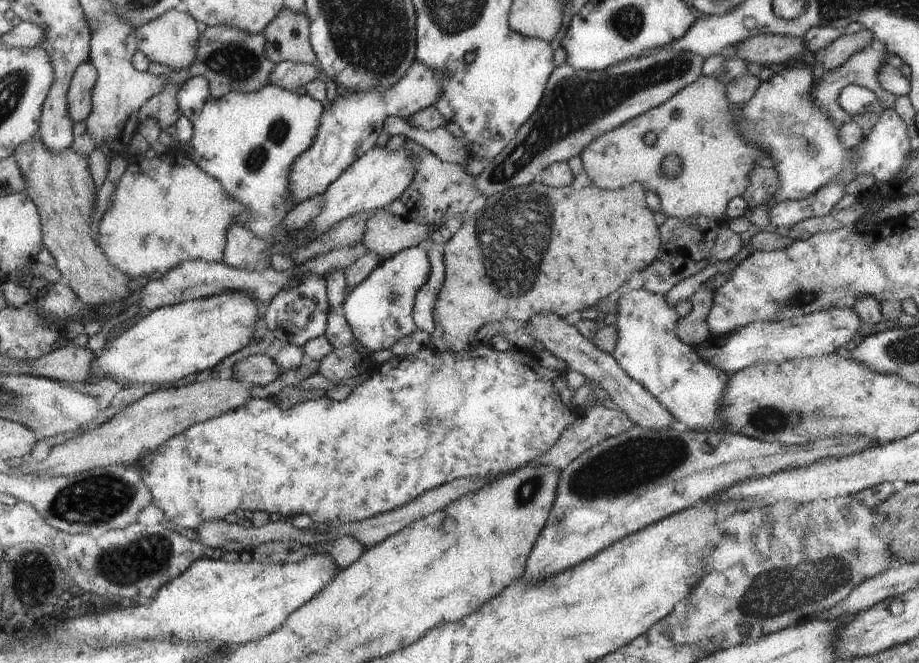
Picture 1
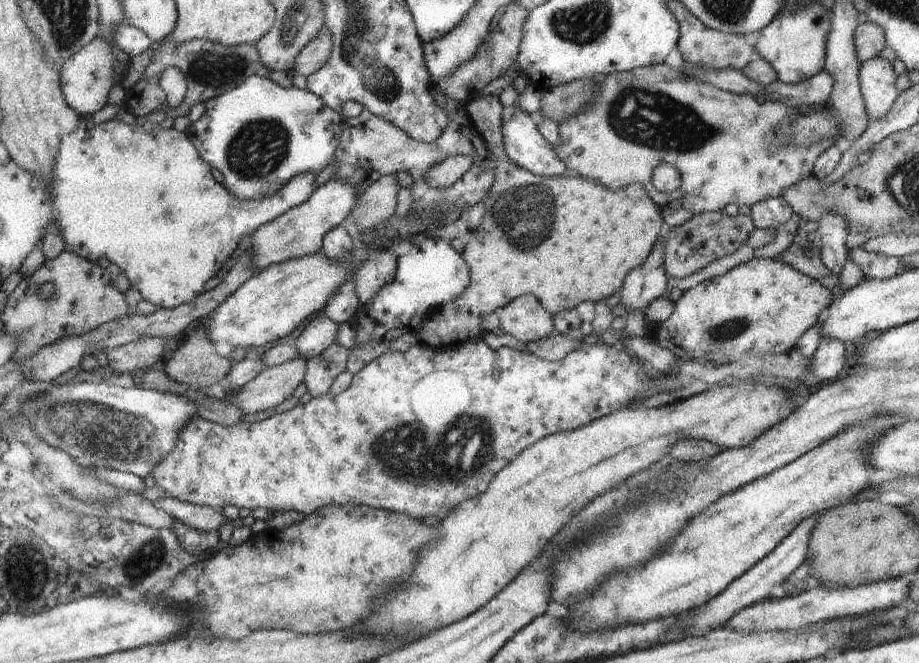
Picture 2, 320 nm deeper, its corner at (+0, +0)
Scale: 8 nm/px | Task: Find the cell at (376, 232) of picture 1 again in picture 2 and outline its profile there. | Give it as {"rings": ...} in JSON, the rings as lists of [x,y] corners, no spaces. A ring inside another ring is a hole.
{"rings":[[[380,249],[369,254],[354,274],[356,296],[363,305],[368,305],[382,286],[392,282],[397,268],[396,256],[388,249]]]}

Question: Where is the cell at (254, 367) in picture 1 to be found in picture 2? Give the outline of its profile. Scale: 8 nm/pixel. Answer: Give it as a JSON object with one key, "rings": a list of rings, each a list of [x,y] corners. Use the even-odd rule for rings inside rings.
{"rings":[[[205,325],[188,326],[184,332],[188,335],[188,340],[180,347],[174,346],[159,367],[164,370],[174,382],[187,384],[196,390],[208,388],[222,382],[233,366],[232,360],[222,358],[220,354],[216,353],[212,342],[210,342],[208,336],[206,336]]]}

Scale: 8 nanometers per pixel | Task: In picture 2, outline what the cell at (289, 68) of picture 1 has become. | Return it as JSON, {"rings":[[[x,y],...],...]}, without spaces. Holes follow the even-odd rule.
{"rings":[[[328,28],[323,30],[296,56],[294,75],[308,77],[320,71],[328,62],[332,51],[332,38]]]}

